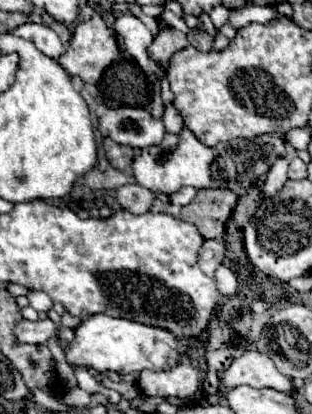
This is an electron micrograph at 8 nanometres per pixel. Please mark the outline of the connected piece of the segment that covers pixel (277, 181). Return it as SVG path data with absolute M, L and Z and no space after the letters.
M278 157L274 161L274 165L270 167L270 173L266 177L266 183L264 183L264 195L270 197L274 195L278 189L282 189L284 181L288 179L288 159L286 157Z

